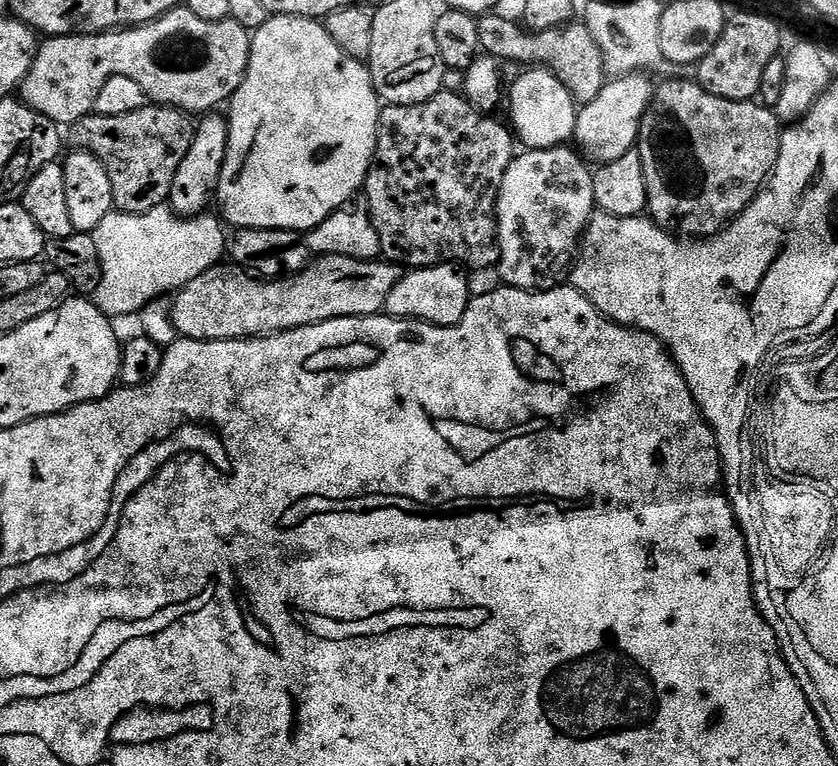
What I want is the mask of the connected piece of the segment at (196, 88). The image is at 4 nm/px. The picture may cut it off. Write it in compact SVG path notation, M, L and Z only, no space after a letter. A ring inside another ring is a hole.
M181 6L150 24L143 24L141 28L103 32L98 36L54 36L45 39L37 49L31 71L18 89L18 96L25 106L50 118L57 126L71 126L95 109L102 86L106 86L110 78L121 76L134 78L153 105L176 108L189 114L208 114L219 109L216 108L219 104L227 105L238 86L242 86L251 49L249 29L238 26L238 22L230 18L222 22L202 22L198 14L191 12L187 6Z

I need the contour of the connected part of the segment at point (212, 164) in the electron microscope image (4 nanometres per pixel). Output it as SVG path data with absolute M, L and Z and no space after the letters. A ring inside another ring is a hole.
M208 114L204 121L196 124L194 142L190 142L190 150L186 150L186 158L182 158L182 166L178 166L178 174L174 174L174 186L170 186L167 203L177 216L193 218L205 215L208 208L213 207L220 191L220 175L226 162L228 149L228 122L223 115Z

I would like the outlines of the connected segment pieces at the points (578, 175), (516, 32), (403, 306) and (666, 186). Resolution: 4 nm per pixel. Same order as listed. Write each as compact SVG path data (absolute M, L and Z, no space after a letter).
M570 149L524 150L506 170L496 214L496 238L500 241L500 279L509 288L549 292L569 283L584 235L598 212L593 169L579 151Z
M489 14L479 17L478 20L480 46L491 59L524 64L520 66L539 66L551 72L554 78L558 78L558 82L562 82L562 86L566 86L566 90L570 90L570 94L580 106L594 102L594 98L602 94L609 74L604 65L602 50L598 42L594 42L594 34L590 34L587 24L573 22L562 28L534 32L519 23L516 25L504 16L496 15Z
M439 264L437 268L418 268L401 275L384 303L387 315L397 320L414 320L454 328L468 309L468 278L459 267Z
M695 79L692 80L668 80L664 85L657 87L652 94L652 101L646 110L646 114L640 123L640 138L638 151L642 158L642 170L646 174L646 190L648 191L647 215L664 232L671 232L677 238L711 238L717 232L724 231L736 217L752 205L753 200L760 195L762 189L767 185L772 171L780 157L780 133L782 121L775 111L764 107L763 103L752 100L727 100L718 98L707 92Z

